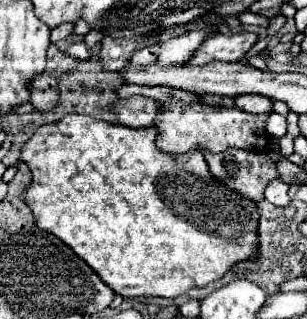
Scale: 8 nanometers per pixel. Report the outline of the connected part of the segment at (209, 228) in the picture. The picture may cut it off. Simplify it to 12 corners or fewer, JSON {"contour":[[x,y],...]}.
{"contour":[[155,127],[21,147],[37,227],[123,297],[257,253],[257,205]]}

